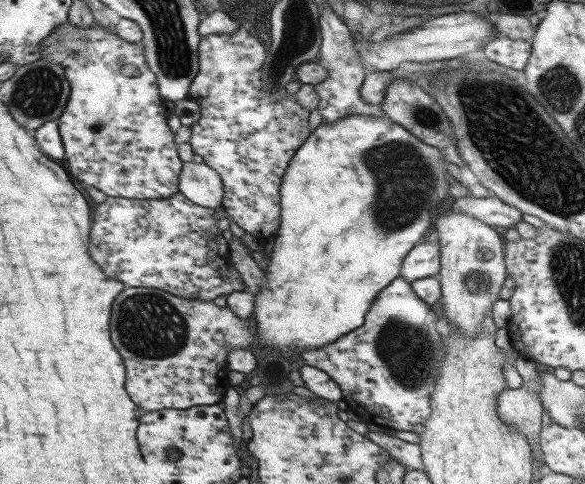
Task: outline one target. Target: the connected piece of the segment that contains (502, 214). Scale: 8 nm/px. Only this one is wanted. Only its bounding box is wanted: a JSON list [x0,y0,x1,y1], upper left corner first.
[453,195,522,231]

